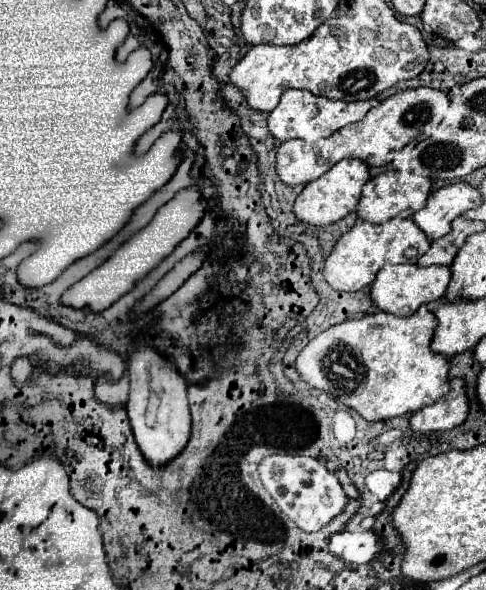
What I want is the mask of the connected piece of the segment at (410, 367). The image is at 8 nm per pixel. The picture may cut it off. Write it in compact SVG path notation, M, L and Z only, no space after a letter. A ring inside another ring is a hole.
M425 305L409 317L373 313L373 315L365 315L363 319L349 319L341 325L329 327L327 331L319 333L299 353L295 367L311 387L317 387L329 393L331 397L339 399L347 407L355 409L367 421L381 421L405 413L415 413L425 405L439 401L449 391L451 359L431 351L431 339L435 327L437 327L437 319Z

